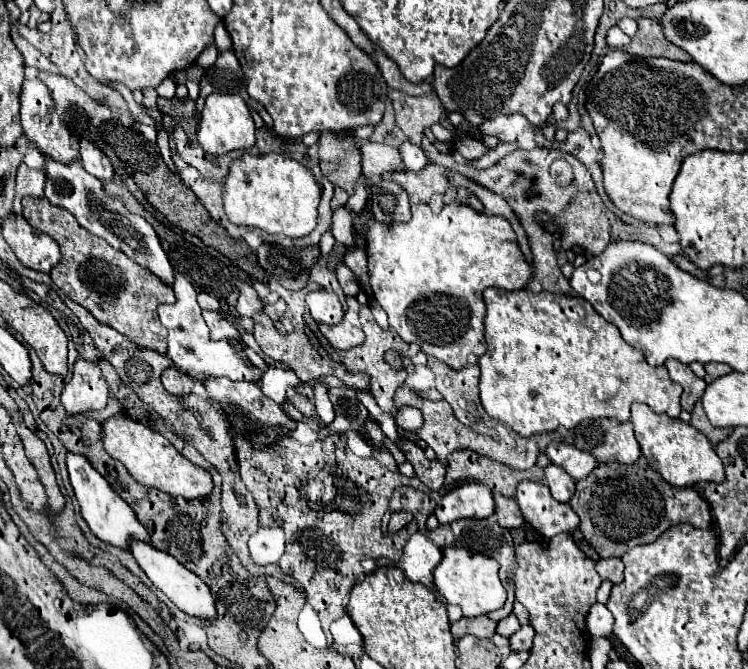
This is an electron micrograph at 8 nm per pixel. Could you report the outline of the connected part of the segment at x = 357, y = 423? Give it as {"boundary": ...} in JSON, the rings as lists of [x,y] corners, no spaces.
{"boundary":[[[328,389],[328,397],[336,409],[336,419],[328,425],[330,431],[354,431],[364,433],[364,425],[370,419],[368,409],[348,389]]]}

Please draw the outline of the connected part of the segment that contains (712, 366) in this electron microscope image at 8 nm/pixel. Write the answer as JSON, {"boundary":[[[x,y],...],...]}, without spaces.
{"boundary":[[[708,363],[708,365],[704,365],[706,367],[706,377],[704,377],[704,381],[706,383],[712,383],[714,379],[718,379],[718,377],[724,377],[724,375],[728,375],[732,369],[728,367],[728,365],[724,365],[724,363]]]}

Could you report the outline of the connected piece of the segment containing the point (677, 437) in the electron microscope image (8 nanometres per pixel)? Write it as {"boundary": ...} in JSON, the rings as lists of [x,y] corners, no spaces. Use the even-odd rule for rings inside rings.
{"boundary":[[[642,403],[632,405],[630,421],[634,425],[634,435],[636,441],[640,443],[642,455],[646,457],[646,461],[652,468],[658,469],[658,473],[670,485],[688,487],[700,481],[722,483],[724,479],[722,461],[718,459],[712,443],[698,429],[694,429],[692,425],[680,419],[670,419],[664,413],[654,413],[648,405],[642,405]]]}

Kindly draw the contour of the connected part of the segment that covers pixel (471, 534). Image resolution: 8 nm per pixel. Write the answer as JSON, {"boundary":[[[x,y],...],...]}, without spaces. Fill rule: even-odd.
{"boundary":[[[460,519],[452,523],[452,531],[456,537],[456,543],[472,549],[476,553],[492,553],[492,557],[500,563],[500,579],[508,591],[508,599],[504,603],[504,607],[500,607],[498,611],[490,613],[488,617],[494,621],[504,619],[506,615],[510,615],[512,605],[514,605],[514,569],[516,569],[516,561],[514,561],[514,543],[512,543],[512,535],[508,529],[500,527],[496,523],[496,519]]]}

